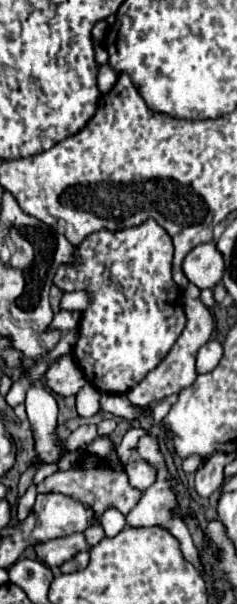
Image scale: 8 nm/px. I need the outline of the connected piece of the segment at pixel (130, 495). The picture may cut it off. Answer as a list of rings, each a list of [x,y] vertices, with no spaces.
[[[85,454],[85,458],[81,462],[77,462],[77,466],[65,470],[65,472],[55,472],[51,476],[47,476],[39,486],[39,492],[63,492],[65,496],[71,496],[75,500],[79,500],[81,504],[87,504],[95,510],[95,516],[99,518],[109,506],[117,508],[121,514],[129,514],[131,508],[139,502],[141,492],[135,492],[135,488],[131,488],[127,484],[127,474],[125,470],[113,470],[111,466],[107,466],[105,460]]]

